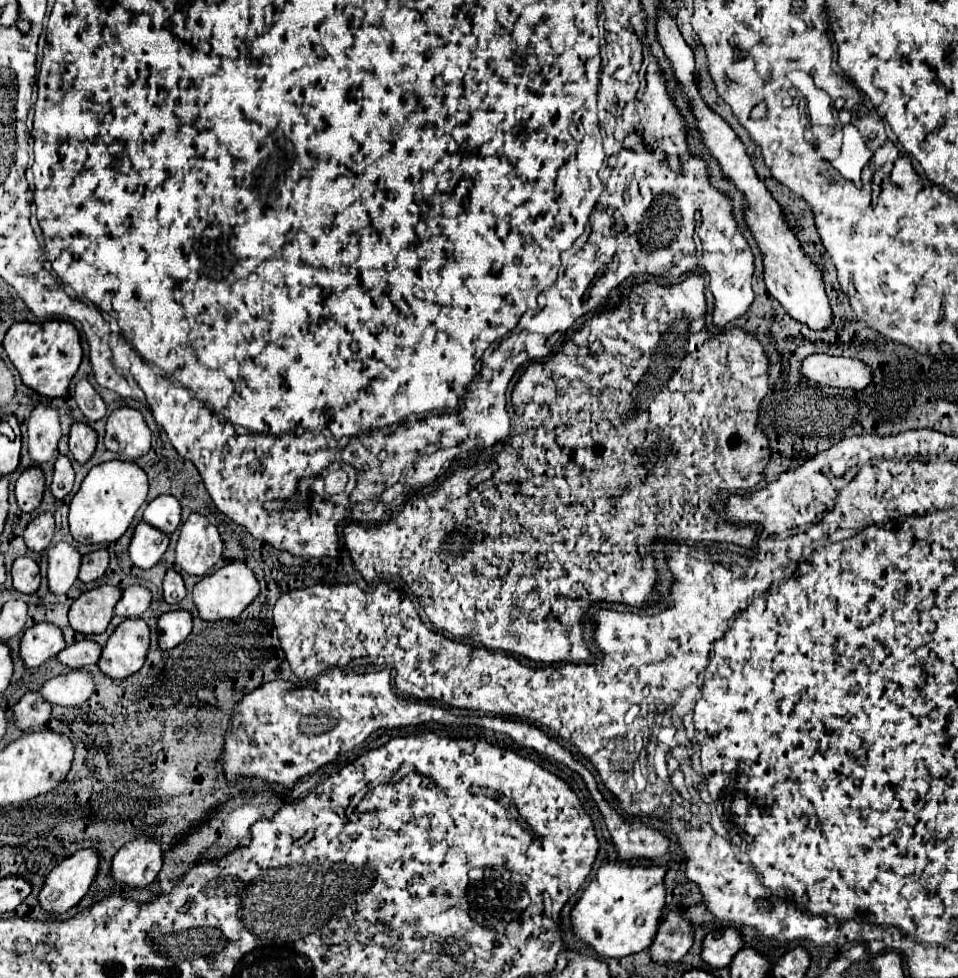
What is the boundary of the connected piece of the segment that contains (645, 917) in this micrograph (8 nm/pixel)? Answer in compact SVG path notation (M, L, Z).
M606 863L584 889L570 913L574 939L604 959L620 959L644 951L658 929L664 907L664 867Z

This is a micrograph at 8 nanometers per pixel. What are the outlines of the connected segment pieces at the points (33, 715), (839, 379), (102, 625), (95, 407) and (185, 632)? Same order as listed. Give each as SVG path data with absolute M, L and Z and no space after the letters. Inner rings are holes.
M30 691L12 707L14 725L22 733L28 733L28 731L44 725L50 719L50 709L52 709L50 703L42 701L36 691Z
M808 355L800 363L800 375L828 387L840 389L864 389L872 381L872 371L860 359Z
M100 585L82 593L70 607L70 627L82 635L104 633L120 595L122 591L110 585Z
M78 381L74 387L74 399L80 411L86 415L90 423L102 419L106 415L106 403L98 395L98 391L88 381Z
M168 611L158 617L158 645L160 649L178 647L192 631L192 615L188 611Z

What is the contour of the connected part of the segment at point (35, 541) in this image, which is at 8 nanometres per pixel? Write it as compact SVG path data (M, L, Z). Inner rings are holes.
M40 513L38 517L34 517L28 523L26 531L24 531L24 543L26 543L26 547L36 551L36 553L44 551L50 545L50 541L52 541L54 527L56 525L54 525L52 513Z

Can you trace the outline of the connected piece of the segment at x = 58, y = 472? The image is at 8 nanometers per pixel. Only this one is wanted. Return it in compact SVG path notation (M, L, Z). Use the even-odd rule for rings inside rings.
M60 455L56 459L56 465L54 465L54 479L52 479L52 495L56 499L62 499L64 495L68 495L72 491L72 485L74 485L74 469L70 465L70 459L66 455Z

